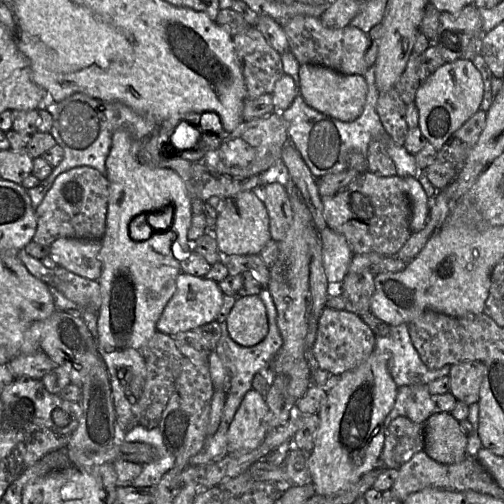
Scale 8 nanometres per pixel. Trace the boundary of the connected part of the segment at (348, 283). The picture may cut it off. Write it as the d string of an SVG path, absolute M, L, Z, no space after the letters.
M369 268L357 273L347 273L340 285L340 295L345 302L345 310L358 316L370 312L370 301L374 290L374 274Z

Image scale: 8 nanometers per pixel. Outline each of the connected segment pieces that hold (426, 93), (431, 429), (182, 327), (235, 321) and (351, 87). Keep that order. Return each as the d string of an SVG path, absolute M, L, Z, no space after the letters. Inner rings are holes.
M457 59L445 62L426 78L416 93L419 128L427 141L440 151L451 135L481 109L484 83L481 73L472 61Z
M450 413L432 414L423 424L425 452L434 461L452 465L467 458L467 437Z
M181 272L176 278L176 292L157 321L156 330L174 336L216 321L223 304L223 297L224 294L218 282Z
M258 295L238 297L225 322L232 340L243 347L257 345L268 332L266 309Z
M302 64L299 67L299 93L311 108L343 122L357 119L366 102L368 86L363 75L346 75L331 68Z

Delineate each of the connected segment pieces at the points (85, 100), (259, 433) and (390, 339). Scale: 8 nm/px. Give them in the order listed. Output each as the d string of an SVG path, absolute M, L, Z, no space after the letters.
M75 93L60 102L47 99L42 107L52 116L51 135L56 144L63 148L62 161L53 167L51 174L27 192L32 205L36 209L43 201L53 182L59 174L78 166L90 166L106 176L106 159L110 151L112 135L118 129L127 130L137 141L145 138L157 127L151 116L144 116L133 111L130 107L120 102L106 102L86 94Z
M254 389L249 390L235 413L227 432L227 450L251 451L258 448L268 433L269 408L264 397Z
M408 324L390 326L389 333L375 337L375 353L384 356L389 373L399 388L415 384L428 385L432 381L448 376L451 366L429 370L414 348Z

